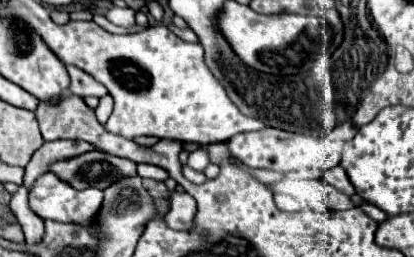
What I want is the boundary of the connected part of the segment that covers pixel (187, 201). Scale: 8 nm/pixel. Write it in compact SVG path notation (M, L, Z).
M173 191L169 195L169 209L163 215L163 221L167 223L167 227L171 229L179 229L179 231L187 231L193 223L195 217L195 199L191 195L187 195L185 191Z

